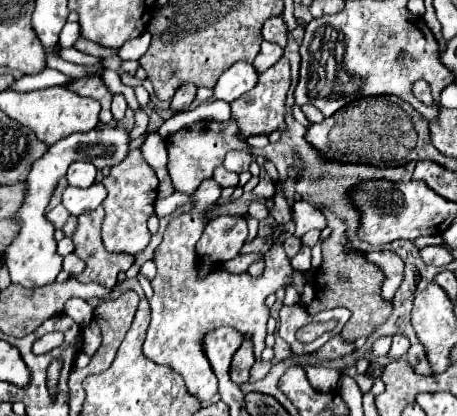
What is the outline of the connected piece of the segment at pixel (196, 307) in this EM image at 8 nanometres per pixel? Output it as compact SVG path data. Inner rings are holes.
M204 180L197 192L193 192L193 208L175 216L167 232L163 234L163 242L155 254L157 276L153 278L153 298L151 304L151 326L143 344L143 354L155 364L169 366L179 372L197 400L211 400L217 394L217 378L213 370L209 370L209 362L197 342L205 330L213 326L233 326L239 332L251 334L255 344L257 362L261 360L261 352L265 350L265 324L269 318L269 308L265 306L265 298L277 292L281 286L293 284L293 266L289 256L281 244L274 243L265 254L265 268L261 276L251 276L249 272L231 274L221 266L215 266L207 278L197 278L197 266L201 258L195 252L195 244L201 238L201 230L205 228L203 212L213 208L221 196L221 188L213 180Z

